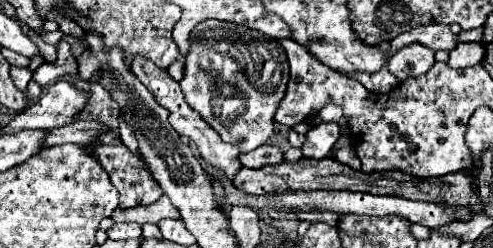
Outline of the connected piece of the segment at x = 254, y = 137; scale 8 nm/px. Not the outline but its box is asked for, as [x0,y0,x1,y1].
[180,19,290,153]

